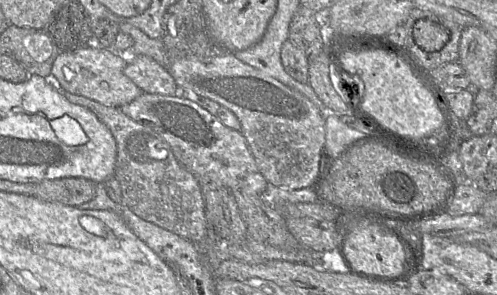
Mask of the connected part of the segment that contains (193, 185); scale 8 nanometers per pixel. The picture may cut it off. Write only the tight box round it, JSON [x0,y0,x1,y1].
[57,90,207,242]

